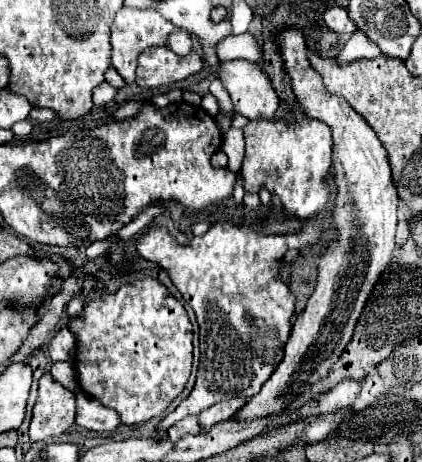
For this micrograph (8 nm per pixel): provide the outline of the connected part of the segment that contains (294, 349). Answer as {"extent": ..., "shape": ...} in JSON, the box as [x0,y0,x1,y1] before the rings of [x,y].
{"extent":[237,28,397,422],"shape":[[[281,28],[281,32],[277,32],[275,36],[281,60],[283,60],[283,68],[291,80],[291,88],[293,94],[303,110],[305,116],[315,118],[325,122],[331,128],[331,136],[333,136],[333,166],[331,166],[331,174],[337,186],[337,196],[335,196],[335,208],[333,208],[333,226],[337,230],[337,238],[331,246],[325,248],[325,252],[319,258],[317,264],[317,286],[315,292],[311,294],[307,308],[297,316],[291,338],[285,346],[285,356],[283,362],[277,366],[277,370],[273,372],[273,376],[263,384],[261,392],[255,394],[253,398],[249,398],[249,402],[245,404],[245,408],[241,412],[237,412],[241,422],[247,420],[261,420],[261,416],[275,416],[277,412],[285,410],[297,396],[301,396],[303,392],[307,392],[321,376],[325,376],[329,372],[329,368],[337,362],[337,358],[341,356],[341,352],[345,350],[345,346],[349,344],[351,336],[353,336],[353,328],[357,324],[357,318],[361,316],[361,308],[365,306],[365,300],[369,298],[369,292],[373,288],[373,284],[377,282],[377,276],[387,268],[393,248],[395,248],[395,228],[397,228],[397,188],[391,180],[391,166],[389,166],[389,156],[387,150],[381,146],[377,134],[373,132],[373,128],[347,104],[347,100],[343,96],[333,96],[325,90],[325,84],[321,80],[321,76],[311,68],[309,60],[307,60],[307,46],[305,46],[305,38],[303,38],[303,30],[301,28]]]}

